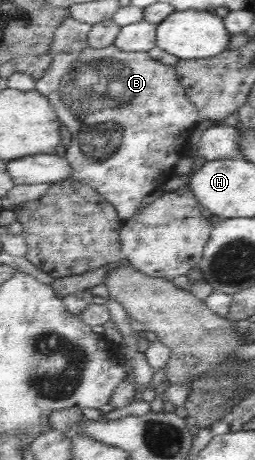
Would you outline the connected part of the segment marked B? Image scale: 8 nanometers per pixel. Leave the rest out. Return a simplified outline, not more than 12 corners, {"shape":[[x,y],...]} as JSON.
{"shape":[[149,52],[54,53],[69,179],[122,221],[200,122]]}

